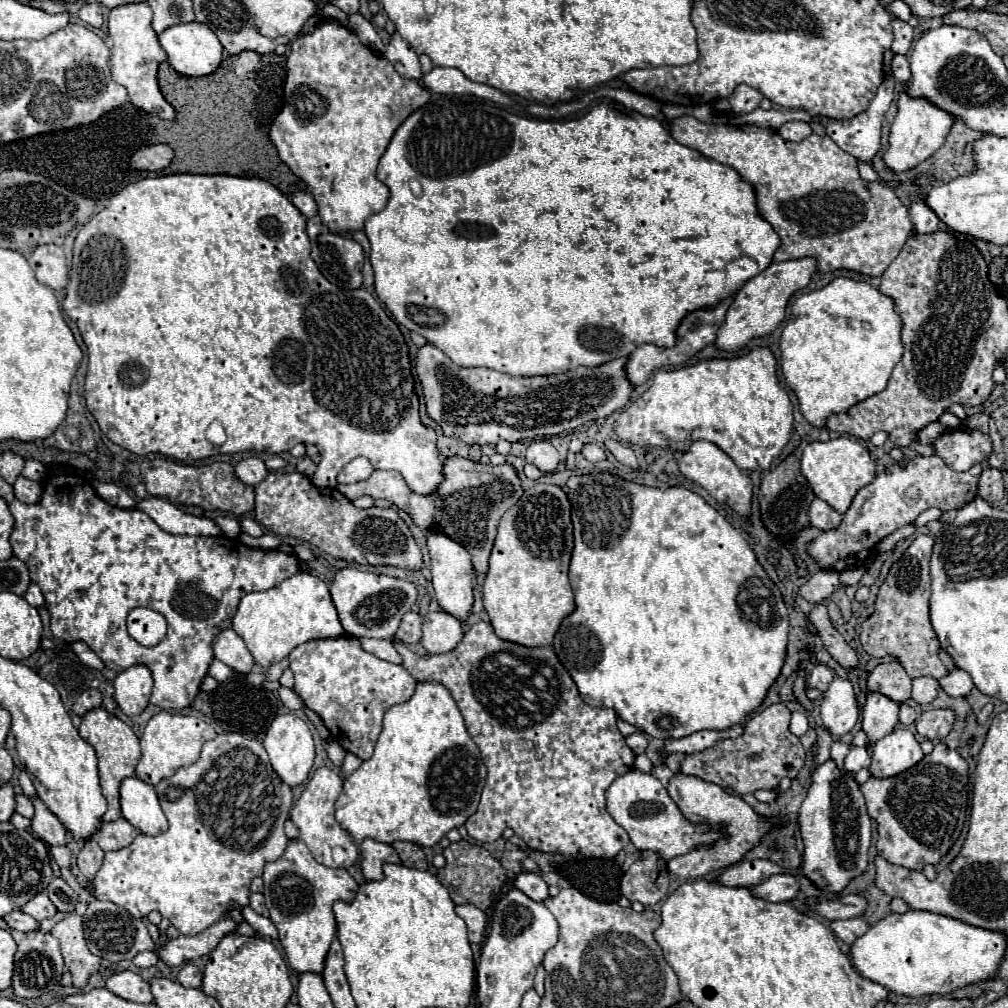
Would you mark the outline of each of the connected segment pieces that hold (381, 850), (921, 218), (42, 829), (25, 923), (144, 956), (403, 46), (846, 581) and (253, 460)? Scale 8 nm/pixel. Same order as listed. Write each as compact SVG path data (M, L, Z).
M365 839L359 847L361 853L361 869L367 879L381 879L383 877L383 863L401 863L397 851L373 839Z
M917 195L909 207L909 217L917 233L933 233L939 229L939 217L925 205L925 195Z
M31 797L35 805L35 815L33 815L33 831L47 843L47 845L65 845L65 827L61 821L43 805L41 799Z
M13 911L5 917L5 921L9 923L9 927L17 929L17 931L37 931L39 929L39 921L29 917L27 913L21 913L21 911Z
M143 951L141 955L135 955L133 957L133 963L137 967L153 967L157 961L159 961L159 957L157 957L155 951Z
M393 35L389 45L385 45L385 49L373 49L375 53L379 53L381 57L385 57L387 61L393 63L393 67L397 69L397 73L401 73L401 77L405 79L421 79L421 63L419 63L419 55L415 53L415 49L401 37L401 35Z
M855 567L855 569L847 569L847 571L841 571L839 577L841 577L841 585L847 587L847 585L857 585L859 579L863 577L865 573L865 567Z
M249 457L249 459L243 459L237 463L235 467L235 473L237 477L247 483L247 485L257 485L261 483L265 477L267 477L267 467L265 467L265 461L261 457Z

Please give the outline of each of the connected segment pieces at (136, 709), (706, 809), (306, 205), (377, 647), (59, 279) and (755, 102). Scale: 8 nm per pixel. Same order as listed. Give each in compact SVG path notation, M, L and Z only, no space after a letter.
M137 663L121 671L115 677L113 687L115 687L115 699L119 707L123 709L123 713L139 715L149 703L151 689L153 689L153 677L147 665Z
M675 773L669 779L669 787L667 787L671 799L677 803L677 807L681 809L681 813L693 821L693 823L709 823L709 825L725 825L725 833L729 835L727 839L717 841L713 847L697 847L693 851L689 851L687 855L675 857L667 863L669 871L677 877L685 877L685 879L697 879L697 877L705 877L711 871L723 869L729 863L737 863L743 859L743 855L747 851L751 851L763 837L763 833L767 833L771 829L771 825L757 815L741 797L737 795L729 795L725 789L721 789L719 785L701 781L699 777L693 775L685 775L685 773Z
M295 193L293 197L291 197L291 201L293 201L293 205L305 215L305 217L315 217L317 215L317 203L315 203L315 199L311 197L311 193Z
M361 637L359 643L361 643L361 647L363 647L367 653L377 655L379 659L385 659L385 661L389 661L389 663L401 663L401 655L397 653L397 649L393 647L391 641Z
M39 245L29 257L29 265L37 273L37 281L55 291L61 291L69 281L65 255L59 245Z
M739 85L733 91L733 95L729 97L729 105L731 105L731 109L733 109L735 115L743 115L743 113L755 111L759 107L761 99L763 99L763 93L761 91L753 89L749 85Z

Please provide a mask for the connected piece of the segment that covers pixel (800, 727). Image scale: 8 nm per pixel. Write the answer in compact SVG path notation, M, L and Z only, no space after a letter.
M795 711L795 713L793 713L793 717L791 717L791 725L789 725L789 729L791 729L797 737L805 735L805 731L809 729L809 721L807 721L807 717L805 717L803 713Z

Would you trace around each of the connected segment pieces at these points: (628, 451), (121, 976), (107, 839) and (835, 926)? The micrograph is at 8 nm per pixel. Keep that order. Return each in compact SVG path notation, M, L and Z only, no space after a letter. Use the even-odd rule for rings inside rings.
M607 439L607 441L605 441L605 447L607 447L607 451L609 451L617 461L625 463L627 467L631 467L631 469L637 469L637 467L639 467L633 449L627 447L625 443L619 443L619 441L611 441L611 439Z
M121 971L121 973L115 973L107 979L105 987L127 999L127 1001L135 1001L135 1003L153 1003L153 995L151 995L151 989L149 989L149 983L141 979L141 975L133 973L133 971Z
M117 819L113 823L103 823L95 833L95 839L103 851L119 851L127 847L137 835L139 831L127 819Z
M861 917L837 919L837 921L831 921L831 929L839 939L843 939L847 945L851 945L857 937L861 937L869 929L869 923L865 923Z

